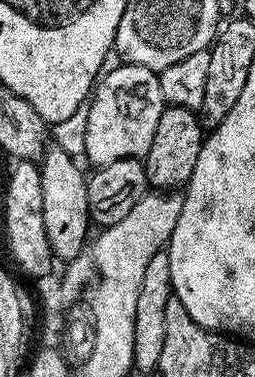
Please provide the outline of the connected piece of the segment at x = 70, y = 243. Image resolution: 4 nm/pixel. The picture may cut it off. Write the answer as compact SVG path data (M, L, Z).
M54 145L44 150L38 164L41 177L41 201L45 213L45 233L49 233L49 245L56 260L70 261L84 254L87 230L93 227L89 213L88 176L78 167L76 156L65 153L65 149Z

